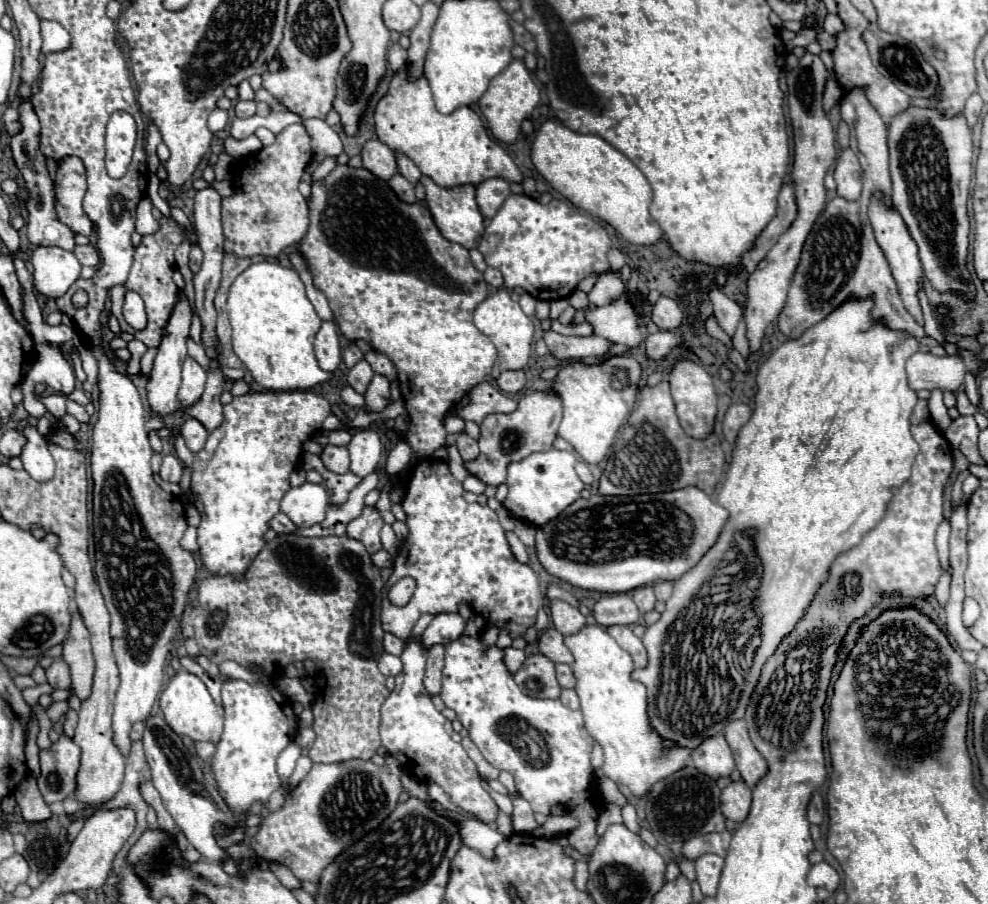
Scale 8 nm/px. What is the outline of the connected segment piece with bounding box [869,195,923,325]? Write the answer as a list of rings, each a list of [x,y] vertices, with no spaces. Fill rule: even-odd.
[[[875,195],[871,199],[871,207],[869,207],[869,219],[875,231],[875,239],[879,243],[879,247],[883,249],[883,253],[887,255],[887,261],[891,263],[891,271],[893,277],[899,285],[899,293],[903,295],[903,303],[907,303],[907,309],[911,311],[911,315],[917,319],[917,323],[923,325],[923,315],[921,315],[921,305],[917,299],[917,289],[921,287],[921,279],[923,279],[923,269],[917,257],[917,247],[915,241],[911,239],[903,219],[899,219],[899,213],[893,207],[883,207],[883,201],[879,199],[879,195]]]

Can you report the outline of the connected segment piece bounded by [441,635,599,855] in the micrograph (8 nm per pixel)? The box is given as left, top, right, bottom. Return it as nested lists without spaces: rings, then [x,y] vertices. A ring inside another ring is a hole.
[[[461,635],[459,639],[447,643],[447,645],[445,645],[445,667],[443,667],[443,691],[441,691],[441,699],[445,701],[445,707],[449,707],[449,709],[453,709],[453,711],[457,713],[457,719],[459,719],[461,725],[469,731],[471,741],[479,747],[479,751],[483,753],[483,757],[485,757],[493,767],[497,767],[499,771],[509,771],[509,773],[515,777],[515,785],[517,785],[521,797],[531,803],[533,811],[539,811],[539,813],[549,815],[549,807],[551,807],[551,805],[563,805],[563,807],[569,809],[571,815],[575,815],[575,817],[581,821],[577,829],[569,831],[567,839],[569,839],[569,843],[571,843],[579,853],[589,855],[589,853],[595,849],[595,845],[597,845],[595,825],[597,825],[597,815],[599,815],[599,811],[597,811],[595,803],[589,799],[589,787],[591,787],[591,781],[593,781],[593,767],[591,767],[591,761],[589,761],[589,753],[591,753],[591,747],[593,747],[593,737],[591,737],[591,735],[587,733],[587,729],[585,729],[583,713],[581,713],[581,711],[573,711],[573,709],[569,709],[569,707],[563,707],[563,705],[559,703],[559,699],[535,699],[535,697],[523,695],[521,689],[517,687],[517,683],[513,681],[513,673],[507,669],[503,657],[505,657],[505,651],[503,651],[501,647],[497,647],[497,645],[485,645],[479,637]]]

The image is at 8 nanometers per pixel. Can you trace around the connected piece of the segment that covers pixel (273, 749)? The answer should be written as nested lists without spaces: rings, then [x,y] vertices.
[[[263,677],[259,685],[249,685],[245,681],[233,679],[223,683],[223,709],[225,709],[225,729],[217,743],[211,767],[217,781],[217,789],[227,803],[229,811],[239,819],[235,827],[225,823],[215,825],[215,837],[219,847],[229,849],[245,841],[247,827],[241,823],[251,811],[253,803],[265,803],[269,795],[281,787],[281,779],[275,769],[277,755],[291,743],[297,733],[297,717],[293,713],[291,701],[273,687],[273,683]]]

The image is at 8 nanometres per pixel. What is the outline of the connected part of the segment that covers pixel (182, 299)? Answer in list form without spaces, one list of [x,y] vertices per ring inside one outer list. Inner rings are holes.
[[[179,289],[177,291],[177,303],[171,311],[171,319],[167,321],[165,335],[163,335],[163,341],[159,345],[159,351],[157,351],[157,357],[155,357],[155,363],[153,363],[153,371],[151,371],[151,377],[149,377],[149,383],[147,383],[147,395],[149,395],[151,409],[159,415],[169,415],[169,413],[177,411],[177,407],[179,407],[177,389],[179,389],[179,383],[181,383],[181,367],[183,367],[183,361],[187,357],[187,337],[189,337],[191,319],[193,319],[193,309],[187,301],[185,291]]]

